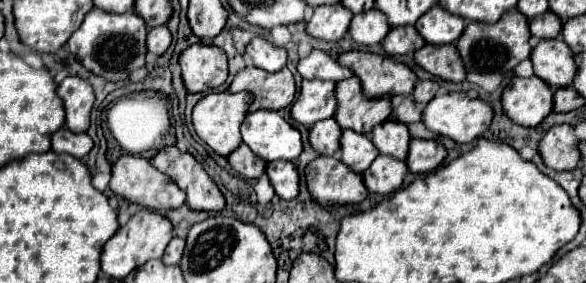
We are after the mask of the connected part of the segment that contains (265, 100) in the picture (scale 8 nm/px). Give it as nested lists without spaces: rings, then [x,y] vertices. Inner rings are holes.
[[[243,68],[235,76],[229,92],[243,92],[243,90],[255,94],[255,102],[251,104],[249,112],[263,108],[283,110],[293,102],[297,86],[289,68],[283,68],[281,72],[275,74],[265,72],[261,68]]]

